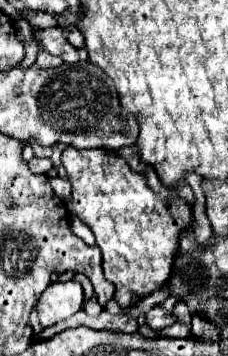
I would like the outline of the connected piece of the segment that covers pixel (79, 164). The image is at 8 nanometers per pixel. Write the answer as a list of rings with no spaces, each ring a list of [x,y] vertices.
[[[68,147],[62,153],[62,165],[72,183],[72,201],[68,203],[68,211],[92,229],[96,245],[102,249],[104,275],[116,287],[114,299],[122,307],[122,311],[128,311],[128,307],[132,307],[136,301],[140,301],[156,289],[162,289],[170,281],[172,261],[178,253],[176,249],[180,235],[194,223],[192,209],[184,207],[184,203],[180,203],[180,207],[164,207],[156,193],[148,189],[142,175],[136,175],[128,167],[128,163],[124,163],[124,159],[110,153],[102,153],[100,149]]]

